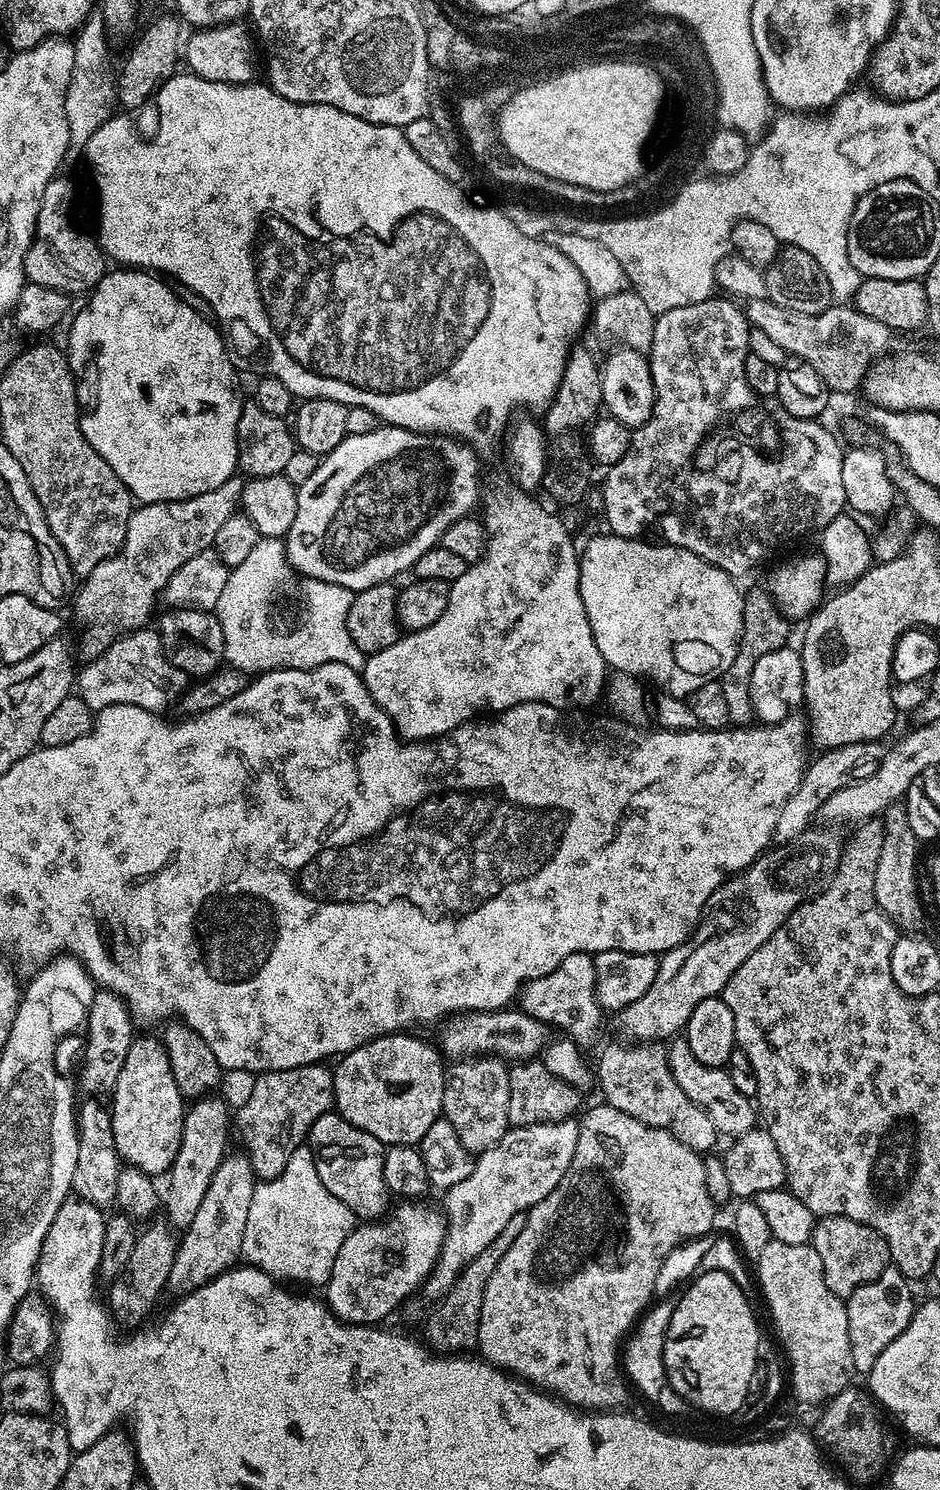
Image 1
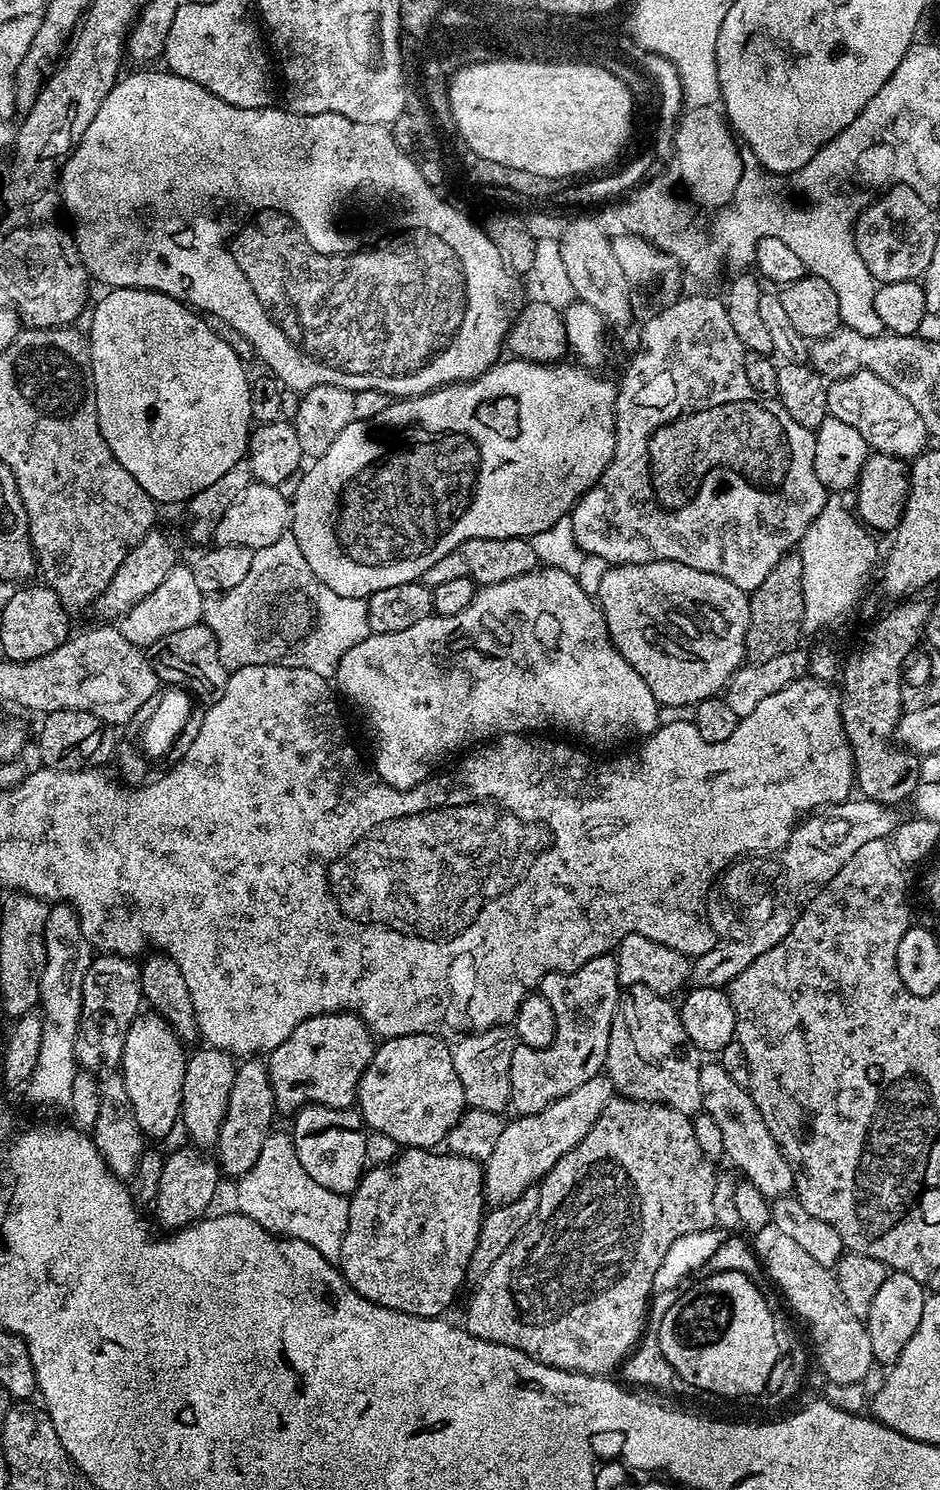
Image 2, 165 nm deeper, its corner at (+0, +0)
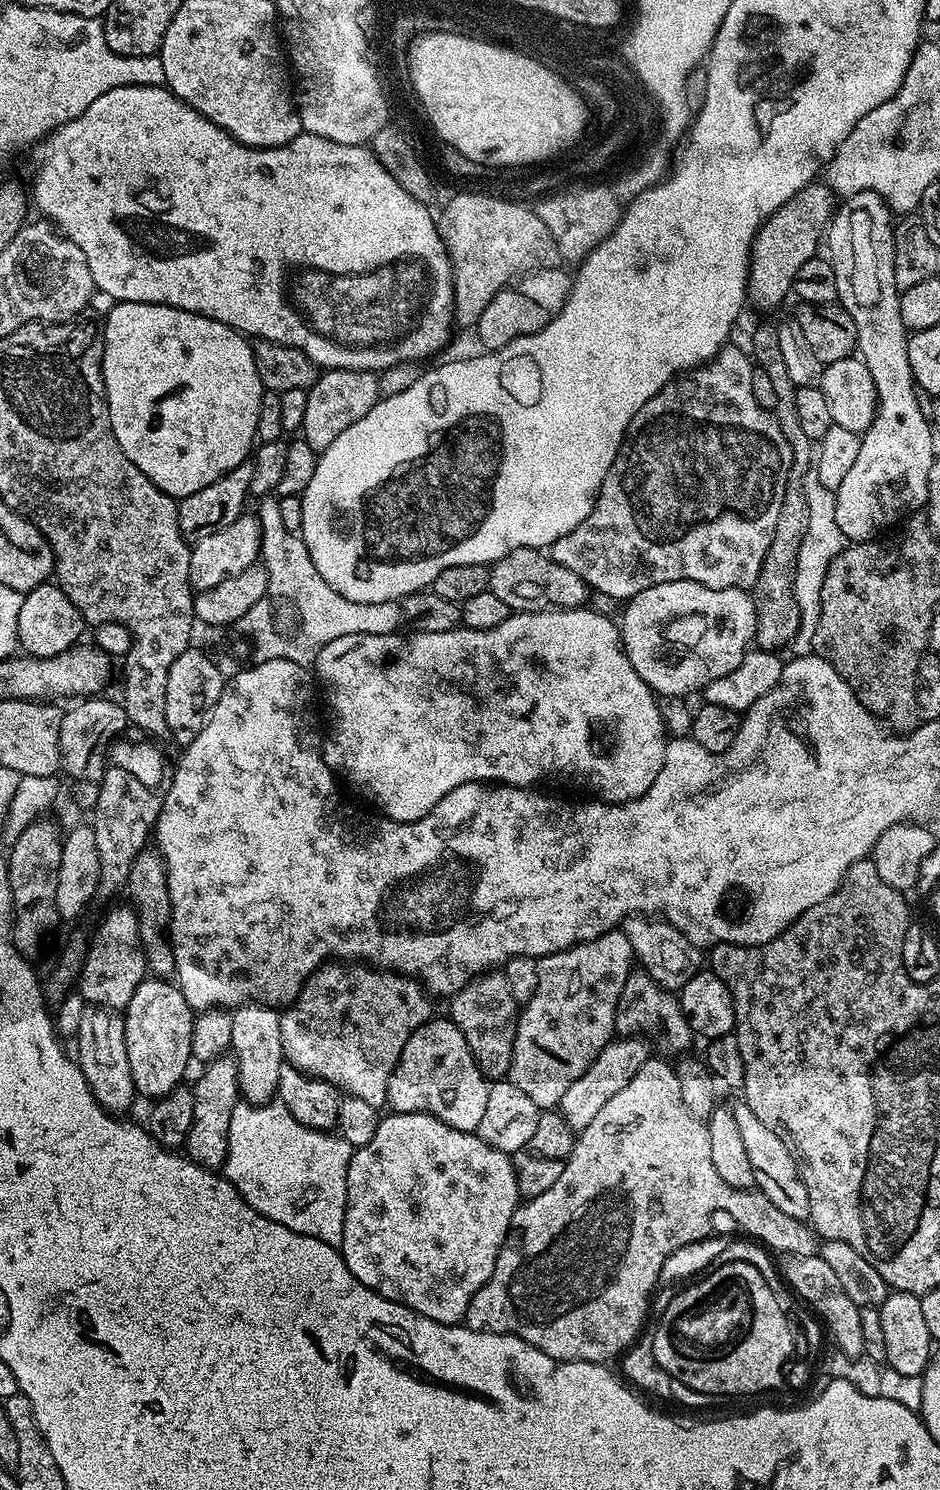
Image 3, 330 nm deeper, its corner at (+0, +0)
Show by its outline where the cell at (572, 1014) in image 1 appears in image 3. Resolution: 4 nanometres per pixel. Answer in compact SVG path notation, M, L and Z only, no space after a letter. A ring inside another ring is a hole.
M613 930L590 942L555 952L552 956L541 956L538 961L537 992L519 1013L513 1058L506 1076L514 1086L518 1086L518 1090L522 1090L522 1094L526 1094L526 1098L530 1098L530 1102L534 1102L534 1106L552 1110L559 1105L562 1094L566 1094L566 1090L570 1090L570 1086L574 1086L574 1082L586 1074L600 1051L613 1039L618 998L633 971L634 957L630 938L626 938L623 930Z

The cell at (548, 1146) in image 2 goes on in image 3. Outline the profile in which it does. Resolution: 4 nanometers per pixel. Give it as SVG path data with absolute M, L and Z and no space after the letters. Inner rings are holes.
M639 1035L609 1040L598 1058L588 1067L586 1074L582 1074L582 1078L578 1078L578 1082L574 1082L574 1086L570 1086L566 1094L562 1094L558 1111L573 1130L590 1126L598 1110L602 1110L602 1106L606 1106L606 1102L610 1102L610 1098L614 1098L614 1094L618 1094L618 1090L622 1090L622 1086L626 1086L626 1082L634 1078L634 1074L638 1074L638 1070L650 1058L647 1042L649 1043L647 1039Z

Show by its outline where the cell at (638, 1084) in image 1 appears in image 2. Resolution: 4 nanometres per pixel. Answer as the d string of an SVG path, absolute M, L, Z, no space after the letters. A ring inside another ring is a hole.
M627 985L610 1026L610 1046L606 1050L603 1071L623 1099L665 1104L691 1118L704 1106L702 1085L698 1082L702 1053L690 1042L677 1005L672 1002L646 986Z

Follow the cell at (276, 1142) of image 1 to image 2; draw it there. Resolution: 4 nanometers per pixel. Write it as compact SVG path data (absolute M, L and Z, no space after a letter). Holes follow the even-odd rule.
M327 1012L321 1016L306 1018L292 1031L290 1038L282 1042L282 1046L267 1053L266 1063L276 1103L275 1111L295 1114L301 1108L307 1108L309 1104L321 1104L327 1108L353 1107L356 1104L356 1091L360 1079L366 1066L370 1066L370 1058L375 1054L377 1047L372 1031L365 1026L360 1016L355 1016L352 1012Z

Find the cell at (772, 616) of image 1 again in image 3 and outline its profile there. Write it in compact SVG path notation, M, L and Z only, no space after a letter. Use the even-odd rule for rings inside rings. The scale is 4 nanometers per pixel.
M775 323L760 324L753 330L750 356L759 367L766 370L766 374L770 374L770 382L774 382L774 391L778 394L774 415L780 424L782 434L786 434L786 442L792 451L792 470L788 473L788 485L786 494L782 498L782 510L778 510L778 526L774 526L774 538L770 538L770 550L766 550L766 558L758 574L758 582L750 589L756 611L755 643L763 651L776 652L781 650L780 648L787 649L800 629L800 611L796 601L794 578L798 550L802 546L802 538L806 538L806 530L810 527L810 505L806 502L804 475L807 472L809 475L810 472L810 461L814 456L814 441L806 438L802 425L798 423L798 410L794 406L796 388L790 382L790 374L786 374L786 362L782 362L782 346L778 343L778 327Z

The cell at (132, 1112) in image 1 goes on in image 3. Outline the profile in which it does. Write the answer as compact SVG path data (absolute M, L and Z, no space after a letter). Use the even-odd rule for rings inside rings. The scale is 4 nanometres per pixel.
M145 978L138 986L138 990L134 990L134 998L130 998L122 1015L126 1030L126 1058L130 1058L130 1074L134 1078L137 1093L141 1097L159 1098L167 1092L173 1092L183 1081L180 1079L183 1078L188 1064L193 1063L190 1038L194 1009L186 1002L182 990L168 978Z

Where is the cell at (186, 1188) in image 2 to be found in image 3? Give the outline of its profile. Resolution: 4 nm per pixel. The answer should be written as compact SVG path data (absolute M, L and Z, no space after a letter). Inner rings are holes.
M225 1054L207 1061L203 1068L204 1073L197 1078L196 1084L191 1085L194 1098L194 1116L188 1131L186 1155L194 1163L216 1170L223 1165L228 1153L230 1118L234 1114L234 1106L241 1099L238 1086L238 1066L235 1056Z

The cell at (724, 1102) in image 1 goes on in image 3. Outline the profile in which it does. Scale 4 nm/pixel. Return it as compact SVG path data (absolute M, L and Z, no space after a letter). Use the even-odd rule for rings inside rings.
M733 1103L731 1109L734 1114L734 1122L738 1122L738 1131L740 1131L746 1155L750 1157L750 1167L754 1169L756 1188L762 1194L766 1194L766 1198L770 1198L770 1202L774 1202L774 1206L778 1206L782 1214L790 1214L790 1218L795 1220L807 1221L810 1214L810 1198L798 1174L798 1166L794 1158L790 1158L790 1150L786 1150L782 1138L778 1138L778 1134L774 1134L770 1126L765 1126L755 1116L754 1110L750 1110L748 1104Z

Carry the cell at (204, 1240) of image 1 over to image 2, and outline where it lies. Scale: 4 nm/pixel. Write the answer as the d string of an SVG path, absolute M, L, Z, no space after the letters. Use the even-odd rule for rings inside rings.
M260 1058L245 1059L234 1074L234 1086L230 1086L226 1118L214 1145L215 1159L225 1177L242 1177L251 1170L254 1162L258 1162L258 1154L262 1154L262 1145L274 1131L272 1116L274 1117L275 1107L267 1063Z

